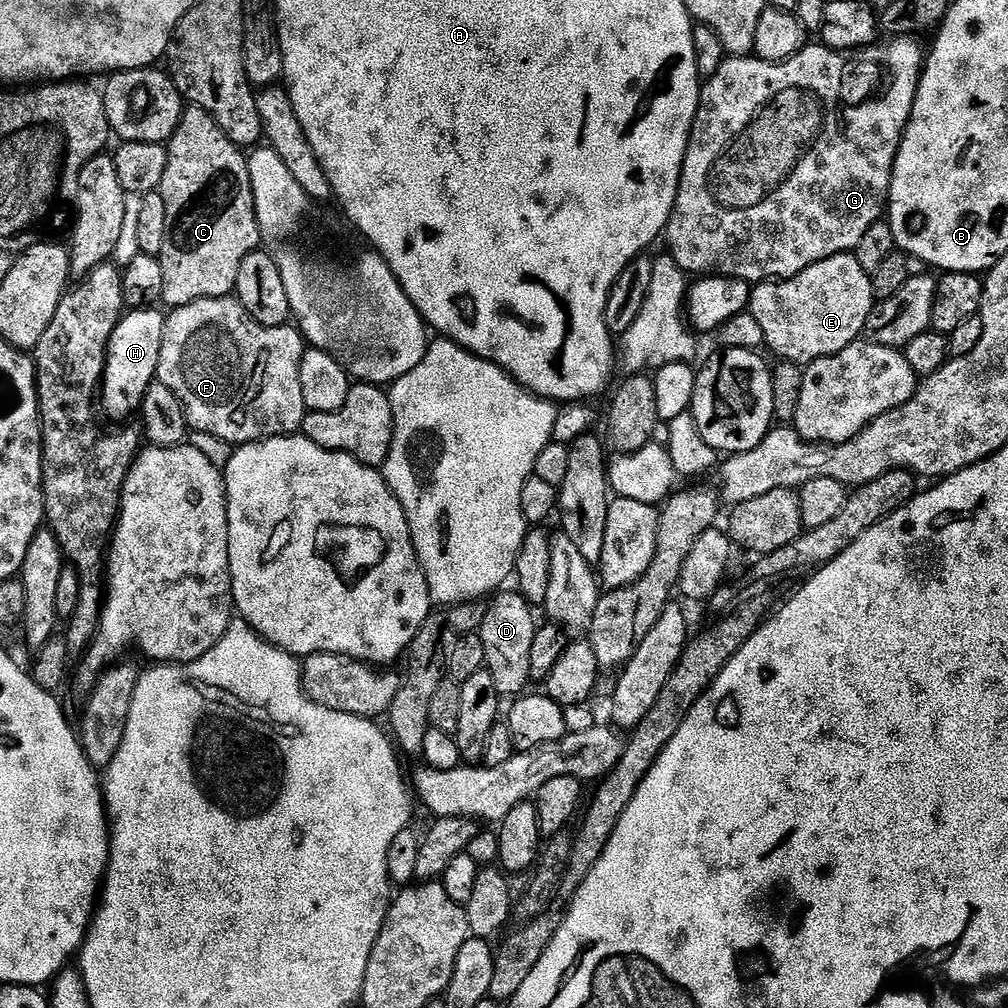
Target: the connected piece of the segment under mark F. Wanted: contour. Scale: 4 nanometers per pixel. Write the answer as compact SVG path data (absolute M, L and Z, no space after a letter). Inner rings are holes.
M215 296L209 300L195 300L181 308L171 309L167 313L164 321L164 337L162 338L162 350L160 351L160 370L159 379L169 388L173 394L180 399L180 407L186 413L187 423L196 424L200 432L209 432L210 435L216 436L216 440L223 442L227 436L230 436L226 430L234 428L232 436L240 438L241 444L250 444L254 440L263 440L270 436L286 436L296 434L304 427L304 399L302 398L302 382L300 381L300 363L306 351L306 341L295 327L292 328L266 328L259 324L261 321L257 317L251 316L240 305L240 301L235 298L226 296ZM218 412L240 412L240 426L232 424L218 424Z

